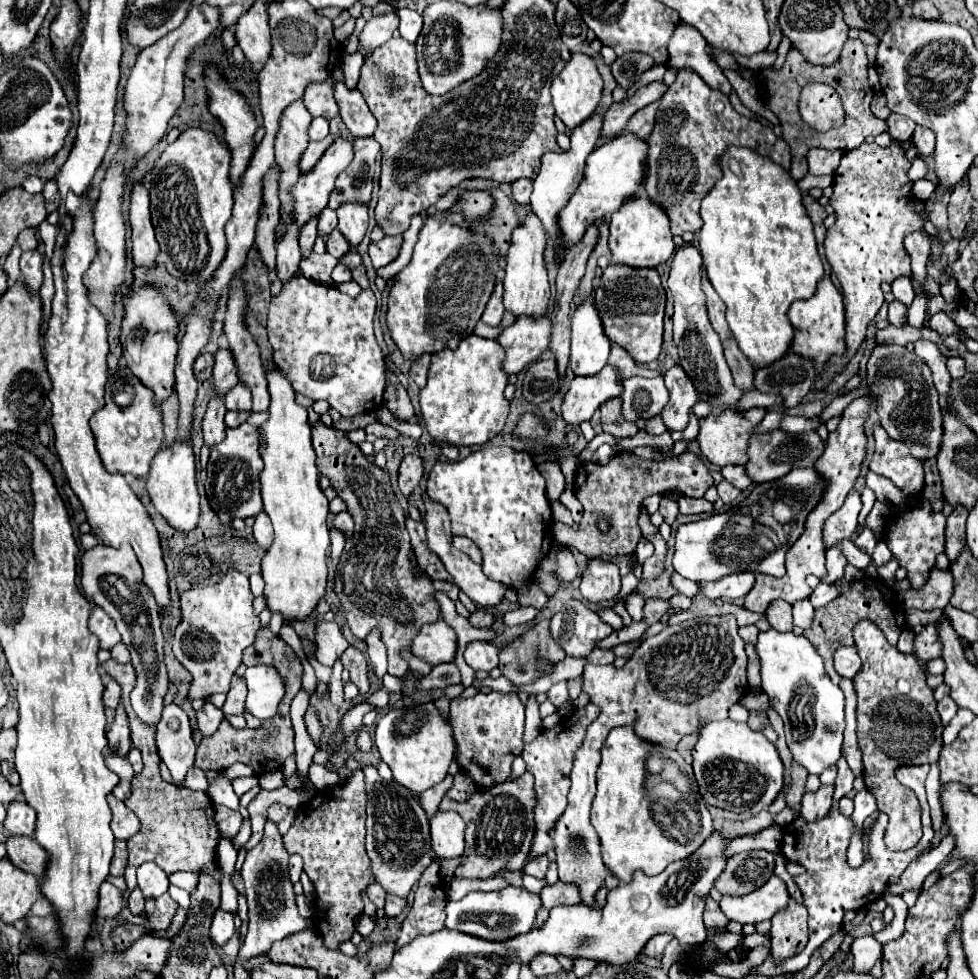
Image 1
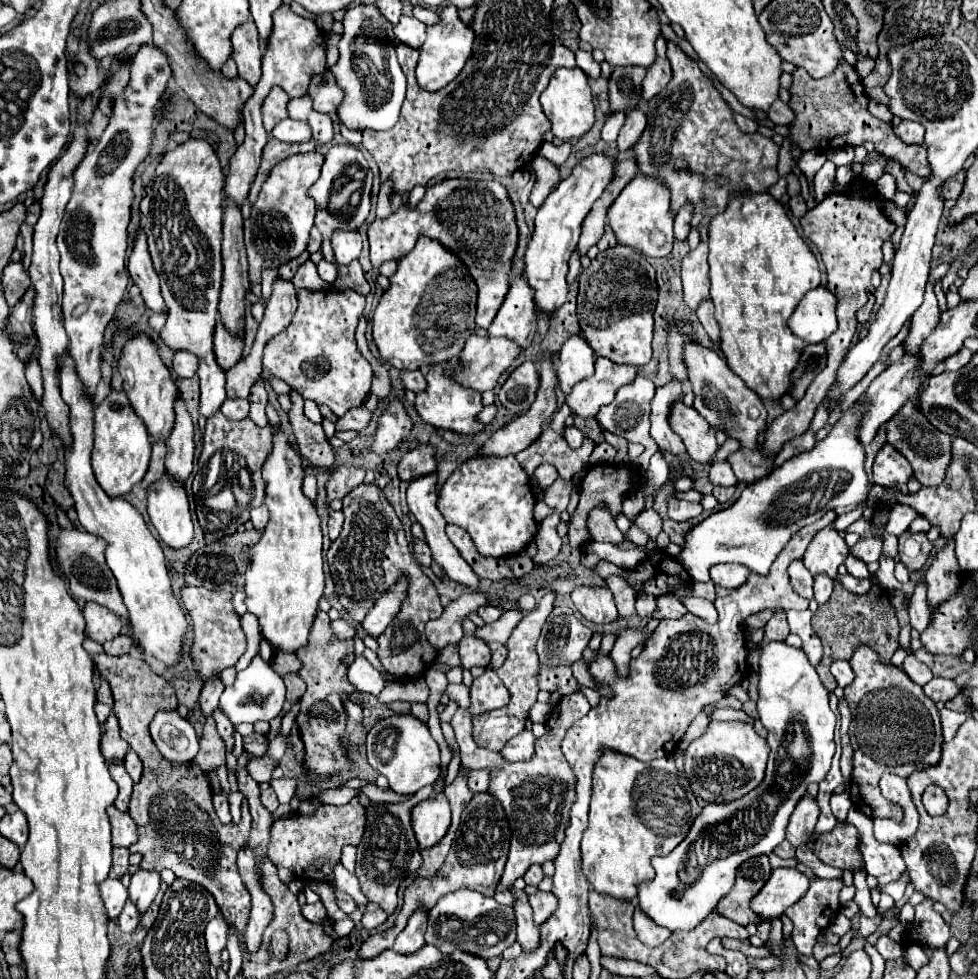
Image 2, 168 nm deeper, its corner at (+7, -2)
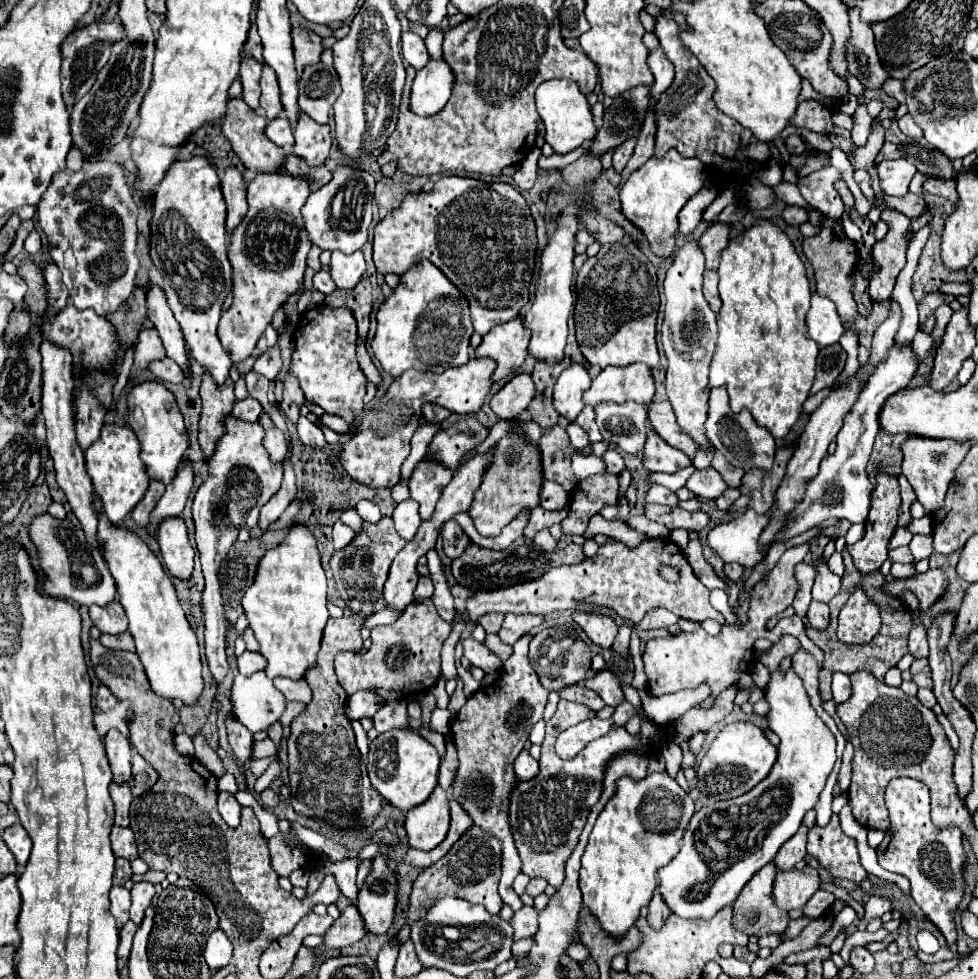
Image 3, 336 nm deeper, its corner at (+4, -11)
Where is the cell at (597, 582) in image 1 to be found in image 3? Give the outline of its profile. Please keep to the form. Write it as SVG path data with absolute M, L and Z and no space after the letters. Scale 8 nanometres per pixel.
M574 612L572 618L574 618L574 622L578 622L584 628L586 636L594 644L598 644L602 648L610 648L612 646L614 638L618 634L618 626L616 626L616 622L608 614L600 614L600 612Z

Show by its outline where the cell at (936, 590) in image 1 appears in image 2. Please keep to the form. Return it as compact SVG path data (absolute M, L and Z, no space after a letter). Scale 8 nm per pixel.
M917 585L915 593L911 597L911 603L909 603L909 619L911 619L911 627L915 631L925 631L925 627L929 625L929 619L931 619L925 593L927 593L927 587Z

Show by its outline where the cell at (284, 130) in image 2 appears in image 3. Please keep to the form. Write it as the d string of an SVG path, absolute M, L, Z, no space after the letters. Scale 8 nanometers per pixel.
M276 118L276 120L270 120L266 124L266 136L278 144L280 148L284 150L292 150L294 146L294 134L292 134L292 126L286 118Z

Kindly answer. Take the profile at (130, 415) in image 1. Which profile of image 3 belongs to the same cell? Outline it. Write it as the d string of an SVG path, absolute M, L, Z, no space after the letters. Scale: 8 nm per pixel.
M104 424L100 438L84 452L86 456L86 470L92 478L94 490L100 496L104 504L104 512L110 518L110 522L120 524L122 518L132 512L132 508L142 500L150 476L144 468L144 462L140 460L140 440L132 432L130 426L118 426L118 424Z

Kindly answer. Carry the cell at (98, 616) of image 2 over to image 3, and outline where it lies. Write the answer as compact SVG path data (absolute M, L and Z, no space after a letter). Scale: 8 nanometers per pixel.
M114 600L112 604L100 608L100 606L90 606L90 618L94 622L94 626L102 632L102 634L122 634L128 630L128 620L124 616L124 608L118 600Z

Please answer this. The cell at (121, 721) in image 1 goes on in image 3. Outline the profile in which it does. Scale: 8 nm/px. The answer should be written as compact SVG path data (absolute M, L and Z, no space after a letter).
M110 730L104 738L104 746L106 746L106 754L112 766L112 774L114 774L114 782L116 784L124 784L130 780L132 776L132 754L130 754L130 742L128 738L118 732L118 730Z

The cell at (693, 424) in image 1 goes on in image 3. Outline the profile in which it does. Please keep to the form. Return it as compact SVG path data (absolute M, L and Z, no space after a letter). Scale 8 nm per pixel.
M758 218L748 230L732 238L722 250L718 292L722 298L722 308L718 316L718 342L710 364L708 386L726 386L730 396L730 408L740 412L748 408L754 420L768 428L772 436L784 436L794 426L802 412L802 404L808 398L808 390L814 382L818 344L808 336L804 316L810 308L810 280L806 276L806 266L796 254L792 240L786 232L766 218Z

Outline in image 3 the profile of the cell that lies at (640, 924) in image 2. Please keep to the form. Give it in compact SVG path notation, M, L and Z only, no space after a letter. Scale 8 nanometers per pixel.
M656 892L654 898L652 898L650 904L648 904L648 916L646 916L646 920L648 920L648 924L650 924L654 930L660 930L660 928L664 926L664 920L666 920L668 916L670 916L668 906L664 904L664 900L660 900L660 894Z

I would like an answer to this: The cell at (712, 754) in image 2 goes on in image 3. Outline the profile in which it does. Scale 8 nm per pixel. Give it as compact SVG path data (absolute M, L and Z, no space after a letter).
M734 722L718 732L710 750L698 764L696 788L712 800L732 800L750 792L768 776L776 762L776 748L764 738L762 730L750 722Z

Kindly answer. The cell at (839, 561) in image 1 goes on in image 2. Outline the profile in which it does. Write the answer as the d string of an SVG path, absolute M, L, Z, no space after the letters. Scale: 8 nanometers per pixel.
M817 575L815 577L815 585L813 585L813 599L823 605L827 603L827 599L831 597L831 591L833 591L833 579L827 579L825 575Z

